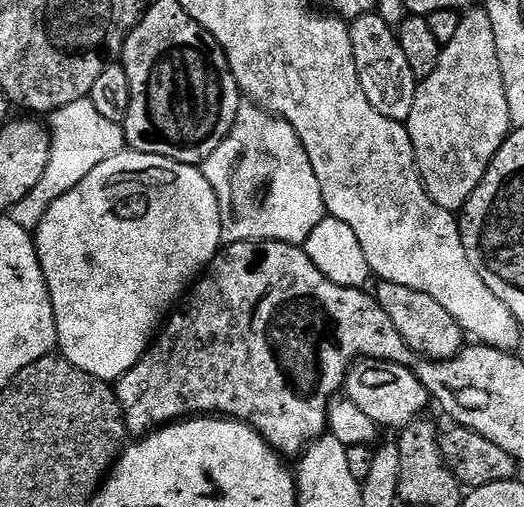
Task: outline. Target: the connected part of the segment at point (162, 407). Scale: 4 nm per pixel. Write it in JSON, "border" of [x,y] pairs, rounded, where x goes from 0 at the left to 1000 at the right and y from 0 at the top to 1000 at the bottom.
{"border":[[[471,473],[433,483],[412,499],[405,519],[372,554],[370,566],[357,586],[357,592],[361,590],[359,602],[351,609],[345,606],[342,611],[330,613],[319,625],[296,677],[284,684],[271,708],[240,740],[219,751],[221,783],[231,809],[237,811],[239,846],[250,858],[254,852],[254,862],[273,864],[302,844],[334,836],[345,828],[405,824],[414,817],[426,817],[437,828],[458,828],[464,836],[477,838],[487,852],[494,852],[498,864],[525,892],[534,893],[536,901],[571,901],[595,870],[609,868],[613,860],[620,858],[626,842],[626,801],[647,775],[641,771],[647,765],[651,771],[658,763],[664,728],[677,712],[700,706],[742,718],[784,720],[788,716],[790,696],[782,690],[782,682],[775,682],[767,659],[760,659],[752,635],[744,635],[737,611],[729,611],[716,582],[702,578],[700,584],[698,578],[695,568],[662,568],[630,556],[630,548],[622,548],[622,540],[615,540],[615,533],[607,533],[607,525],[599,525],[599,517],[592,517],[578,487],[563,481],[540,481],[534,473]]]}

